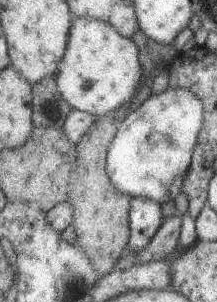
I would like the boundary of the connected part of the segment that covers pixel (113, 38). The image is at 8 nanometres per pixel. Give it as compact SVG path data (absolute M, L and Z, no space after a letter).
M74 16L69 27L69 38L65 52L58 62L58 67L53 75L56 78L61 96L73 109L88 112L94 117L102 117L118 109L123 103L129 102L136 89L139 88L142 75L139 49L134 40L121 36L121 33L107 21Z

